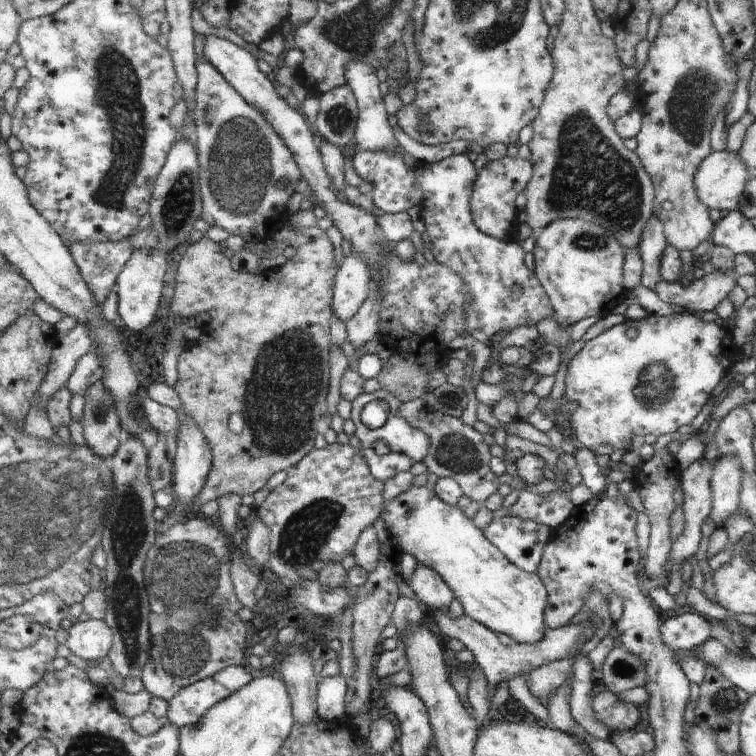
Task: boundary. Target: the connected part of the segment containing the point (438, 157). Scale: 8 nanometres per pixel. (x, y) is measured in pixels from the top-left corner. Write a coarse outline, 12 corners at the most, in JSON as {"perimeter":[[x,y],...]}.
{"perimeter":[[398,124],[392,128],[402,150],[415,160],[438,163],[470,152],[465,139],[447,144],[421,144]]}

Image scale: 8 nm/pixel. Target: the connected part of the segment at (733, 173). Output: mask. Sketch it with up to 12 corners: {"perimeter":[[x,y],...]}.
{"perimeter":[[715,151],[695,170],[699,202],[735,211],[747,180],[737,152]]}

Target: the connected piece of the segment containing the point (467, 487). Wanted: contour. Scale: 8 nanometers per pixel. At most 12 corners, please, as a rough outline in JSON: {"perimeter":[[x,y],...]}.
{"perimeter":[[402,403],[431,439],[426,470],[481,505],[499,492],[493,454],[461,418]]}

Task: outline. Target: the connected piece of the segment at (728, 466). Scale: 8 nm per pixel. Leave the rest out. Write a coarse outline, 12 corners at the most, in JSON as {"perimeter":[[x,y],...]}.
{"perimeter":[[719,456],[709,488],[706,518],[723,527],[739,504],[741,466]]}

